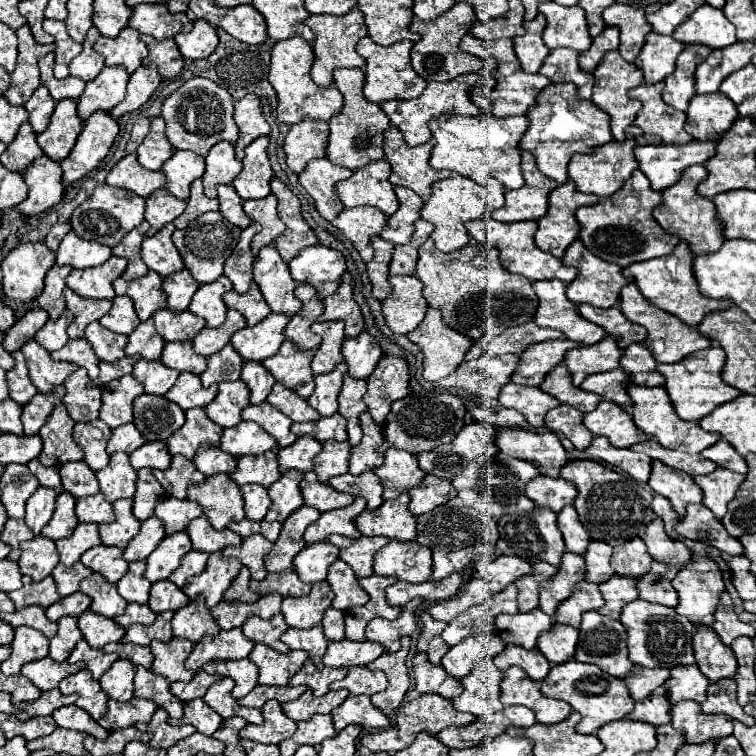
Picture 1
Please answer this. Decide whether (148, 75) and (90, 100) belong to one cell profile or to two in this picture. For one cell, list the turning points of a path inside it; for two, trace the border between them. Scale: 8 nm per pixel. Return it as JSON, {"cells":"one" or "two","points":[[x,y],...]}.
{"cells":"two","points":[[110,111],[112,110],[112,108],[115,108],[125,98],[126,88],[131,73]]}

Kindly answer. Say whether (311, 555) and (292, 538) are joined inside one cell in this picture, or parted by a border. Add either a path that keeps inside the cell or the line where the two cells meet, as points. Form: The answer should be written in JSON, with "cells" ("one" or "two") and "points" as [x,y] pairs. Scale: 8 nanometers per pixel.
{"cells":"two","points":[[293,569],[293,561],[295,560],[295,557],[307,545]]}

